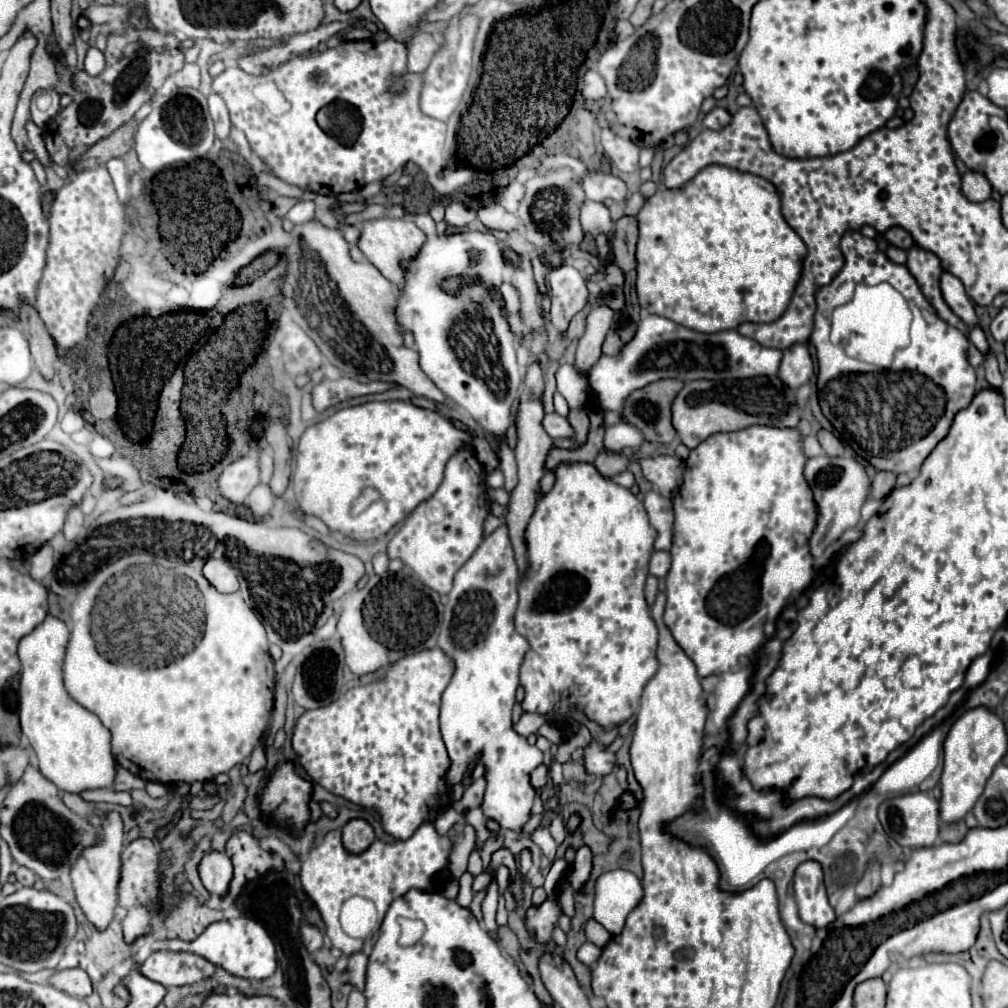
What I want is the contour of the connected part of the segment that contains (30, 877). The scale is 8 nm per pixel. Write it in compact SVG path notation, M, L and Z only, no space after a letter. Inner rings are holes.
M16 866L14 874L16 874L18 884L22 884L22 886L32 886L34 880L36 880L36 874L30 868L26 868L26 866Z

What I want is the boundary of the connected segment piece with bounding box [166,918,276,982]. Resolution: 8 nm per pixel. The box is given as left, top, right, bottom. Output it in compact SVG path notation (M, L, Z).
M250 918L214 922L194 942L174 940L174 942L168 942L166 948L190 950L190 952L194 952L198 956L204 956L214 966L224 968L228 974L238 976L238 978L246 978L250 982L270 978L274 974L274 970L276 970L276 948L274 948L274 942L270 940L268 932L258 922L254 922Z

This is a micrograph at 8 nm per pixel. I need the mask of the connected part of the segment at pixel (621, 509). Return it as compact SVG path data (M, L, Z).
M562 462L556 466L554 476L556 476L556 482L554 482L552 490L538 502L538 506L530 518L530 524L526 526L526 532L524 532L528 568L526 568L524 576L518 580L518 608L514 614L514 626L516 626L516 632L528 640L530 648L520 666L520 684L526 690L526 698L522 700L520 706L524 712L534 712L534 714L542 714L548 718L556 718L560 724L568 720L568 714L572 708L578 708L586 714L588 720L596 722L604 730L612 730L612 728L624 724L636 712L640 694L642 694L646 682L658 670L658 660L656 660L658 630L656 630L654 620L650 618L648 604L644 598L644 582L648 576L648 560L654 552L656 532L648 522L642 502L628 488L618 486L612 478L606 478L604 474L600 474L594 464L586 464L586 462L566 462L564 464Z

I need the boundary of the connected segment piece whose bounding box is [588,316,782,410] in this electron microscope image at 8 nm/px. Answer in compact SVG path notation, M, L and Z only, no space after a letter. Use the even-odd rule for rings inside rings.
M648 316L640 320L638 332L622 348L622 354L612 358L612 356L602 356L594 368L588 374L588 384L590 392L596 398L596 404L604 410L620 410L626 396L634 392L634 388L644 388L646 384L660 380L660 378L678 378L678 380L698 380L698 378L708 378L708 380L742 380L742 378L754 378L754 376L776 376L778 366L782 360L782 352L776 348L766 348L760 346L756 340L750 340L736 330L724 330L716 334L702 334L700 332L700 352L698 352L698 332L684 328L680 324L674 324L668 318L662 316Z

